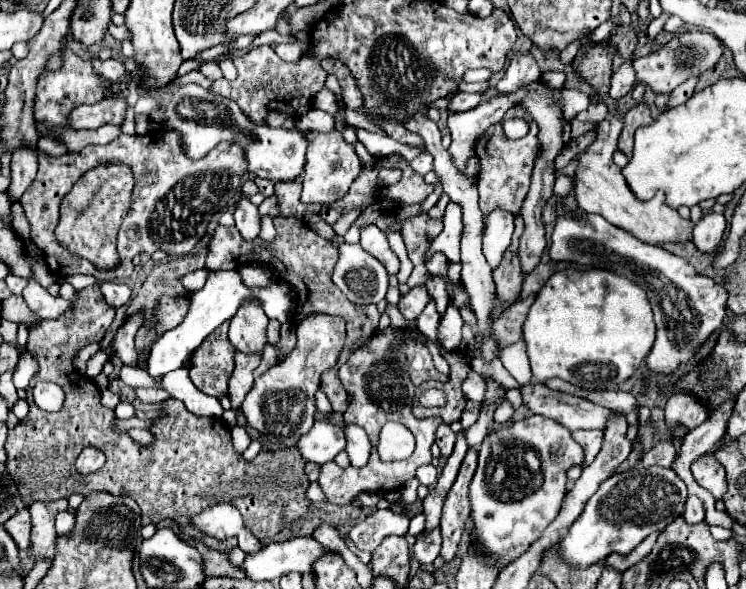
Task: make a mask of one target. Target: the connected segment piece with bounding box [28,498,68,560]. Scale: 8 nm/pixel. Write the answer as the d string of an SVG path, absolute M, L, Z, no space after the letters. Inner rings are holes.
M50 500L50 502L34 502L28 510L32 514L32 548L34 558L54 558L54 546L56 546L56 530L54 530L54 518L60 510L68 508L68 500Z

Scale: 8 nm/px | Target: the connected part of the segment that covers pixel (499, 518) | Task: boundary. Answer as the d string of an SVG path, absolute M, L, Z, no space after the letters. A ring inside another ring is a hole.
M534 414L532 418L512 422L510 426L500 426L498 430L492 430L484 436L478 452L478 468L476 476L470 484L470 502L472 502L472 530L470 538L476 542L472 548L476 554L494 568L504 568L516 558L520 558L528 546L540 538L542 530L554 520L554 516L560 510L560 504L566 494L566 472L572 466L582 466L582 446L574 442L570 436L570 430L564 430L554 420L548 420L544 416ZM528 456L536 456L538 464L534 460L528 460Z

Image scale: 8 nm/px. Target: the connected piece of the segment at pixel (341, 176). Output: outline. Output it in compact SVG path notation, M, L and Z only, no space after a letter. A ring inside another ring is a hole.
M332 130L328 134L314 134L310 144L308 144L308 154L306 154L306 166L302 174L302 204L322 204L328 206L336 200L342 200L348 194L350 184L358 176L362 164L360 158L354 152L354 146L350 146L338 130Z

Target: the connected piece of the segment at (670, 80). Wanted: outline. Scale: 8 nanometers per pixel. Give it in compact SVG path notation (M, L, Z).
M684 28L680 32L674 32L672 40L664 44L660 50L634 60L636 78L638 82L650 86L656 94L670 94L676 86L686 82L690 76L700 76L702 72L714 68L722 52L724 52L724 44L714 34L696 28Z

